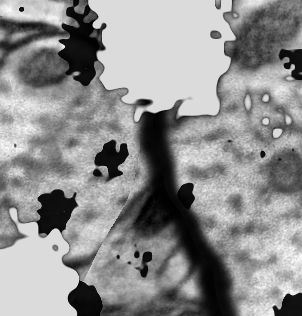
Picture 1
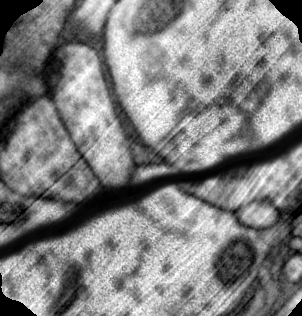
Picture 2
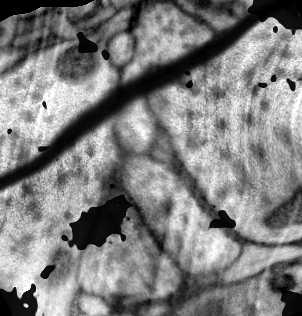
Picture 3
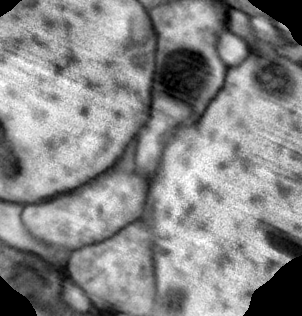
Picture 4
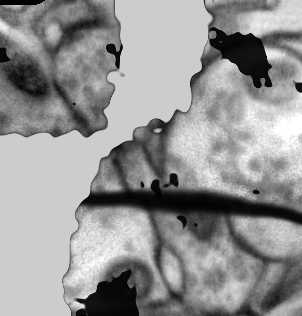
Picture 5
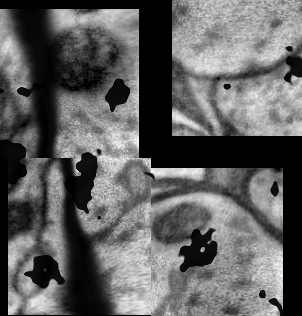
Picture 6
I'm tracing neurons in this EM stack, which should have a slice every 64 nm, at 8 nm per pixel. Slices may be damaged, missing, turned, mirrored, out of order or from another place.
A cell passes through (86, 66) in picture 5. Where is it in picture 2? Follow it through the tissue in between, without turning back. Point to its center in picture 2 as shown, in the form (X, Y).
(36, 154)

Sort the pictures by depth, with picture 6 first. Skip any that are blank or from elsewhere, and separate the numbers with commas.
6, 1, 5, 2, 3, 4

